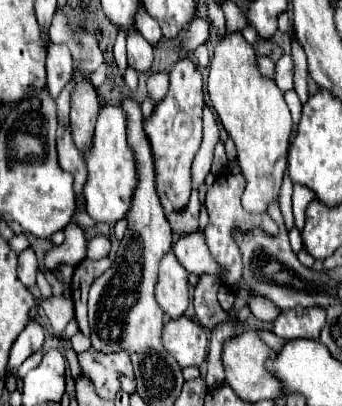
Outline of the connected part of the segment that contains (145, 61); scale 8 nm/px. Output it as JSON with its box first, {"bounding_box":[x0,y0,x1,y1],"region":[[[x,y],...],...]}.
{"bounding_box":[126,30,154,72],"region":[[[130,30],[126,38],[128,50],[128,66],[136,72],[148,72],[154,62],[154,48],[142,38],[138,30]]]}

